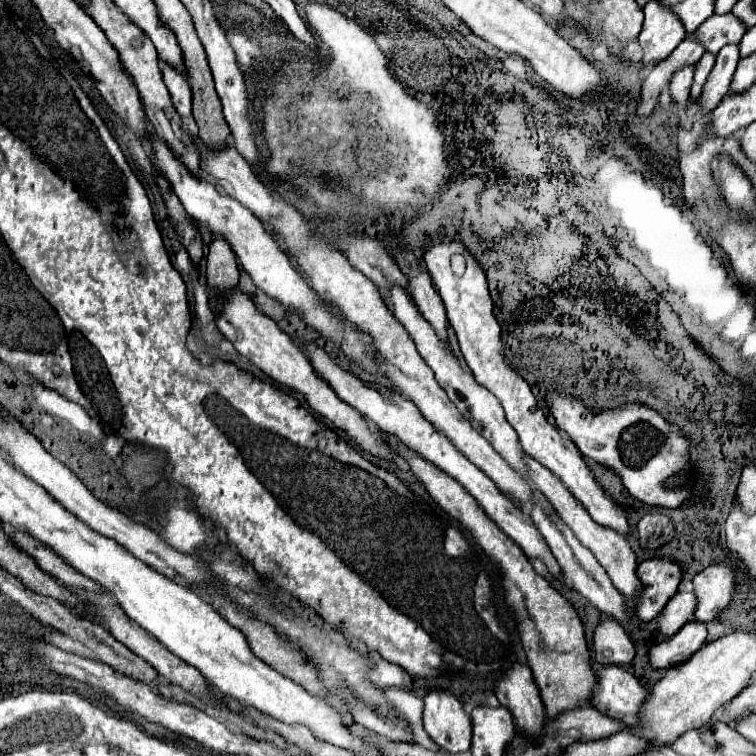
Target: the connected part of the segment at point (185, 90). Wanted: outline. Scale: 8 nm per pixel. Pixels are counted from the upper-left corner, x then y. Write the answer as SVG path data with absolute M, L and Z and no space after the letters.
M162 63L162 75L164 75L164 83L172 95L172 103L176 107L176 111L182 117L192 117L192 93L190 93L190 83L176 73L176 69L172 69L170 65Z

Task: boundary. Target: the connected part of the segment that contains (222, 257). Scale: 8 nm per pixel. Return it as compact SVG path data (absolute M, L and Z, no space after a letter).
M214 237L210 243L210 251L206 257L206 281L218 293L230 291L238 283L238 263L236 255L230 249L228 241L222 237Z

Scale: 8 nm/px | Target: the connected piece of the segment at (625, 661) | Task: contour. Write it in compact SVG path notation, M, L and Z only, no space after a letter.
M606 619L594 631L594 659L600 665L630 665L636 655L636 647L622 625Z

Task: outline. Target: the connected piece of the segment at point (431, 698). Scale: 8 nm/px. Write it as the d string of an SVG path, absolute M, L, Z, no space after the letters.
M430 691L424 697L424 729L440 749L452 755L470 749L470 717L452 693Z

